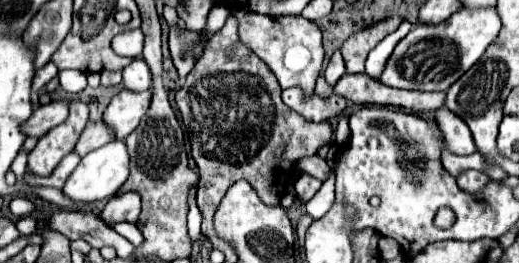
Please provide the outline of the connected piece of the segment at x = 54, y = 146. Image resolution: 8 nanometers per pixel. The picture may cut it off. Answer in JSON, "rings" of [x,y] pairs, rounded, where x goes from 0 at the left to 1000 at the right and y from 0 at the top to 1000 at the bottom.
{"rings":[[[141,384],[125,468],[98,490],[75,529],[67,567],[56,582],[52,643],[75,673],[94,673],[110,620],[145,567],[156,498],[171,460],[171,414],[160,384]]]}

